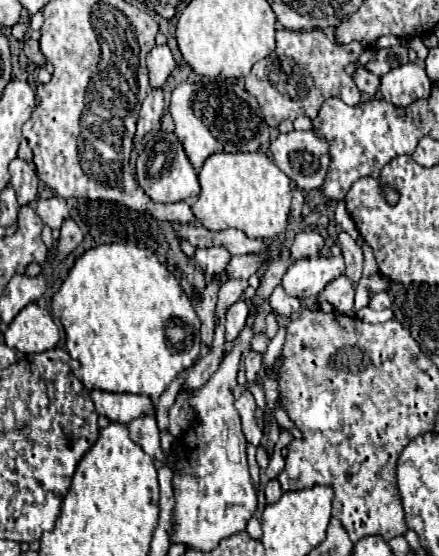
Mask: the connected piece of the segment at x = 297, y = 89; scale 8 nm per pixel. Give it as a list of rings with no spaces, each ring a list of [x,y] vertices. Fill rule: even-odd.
[[[278,30],[276,50],[252,68],[246,76],[246,90],[258,100],[266,124],[272,128],[276,128],[282,120],[294,120],[300,114],[314,118],[322,102],[332,96],[354,106],[360,102],[362,92],[346,72],[346,66],[358,60],[362,50],[360,42],[338,46],[322,30]]]

